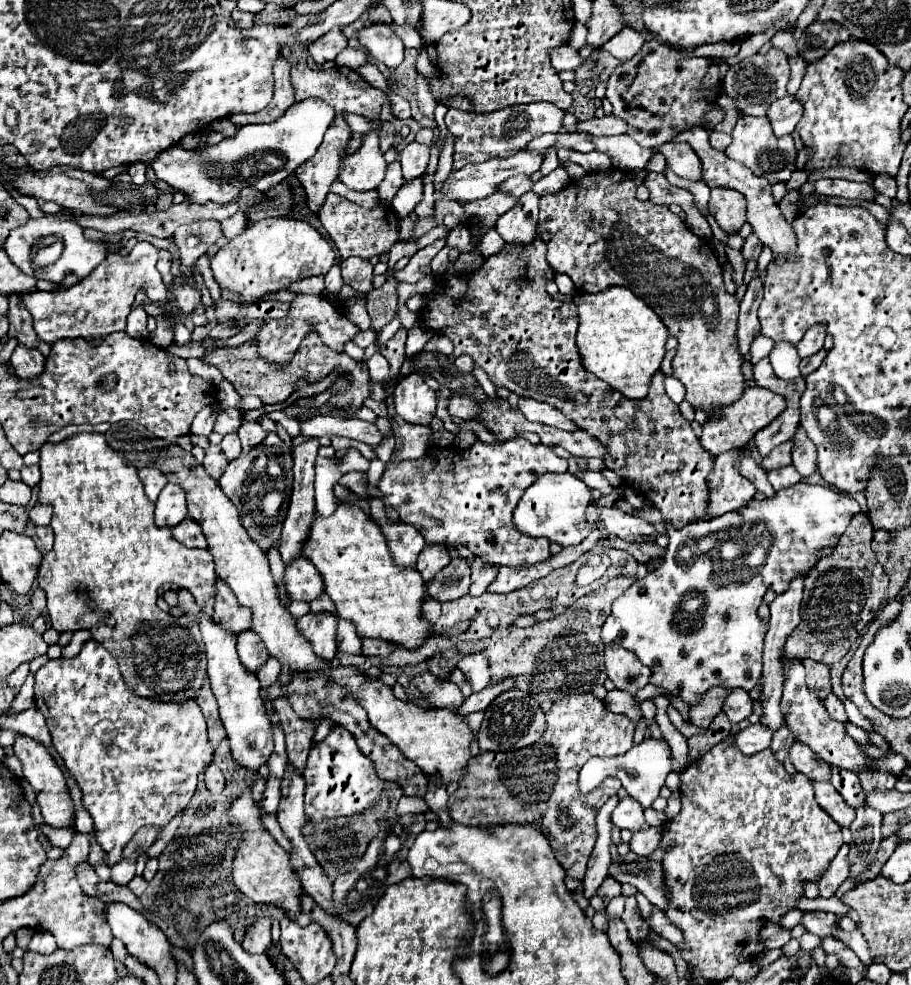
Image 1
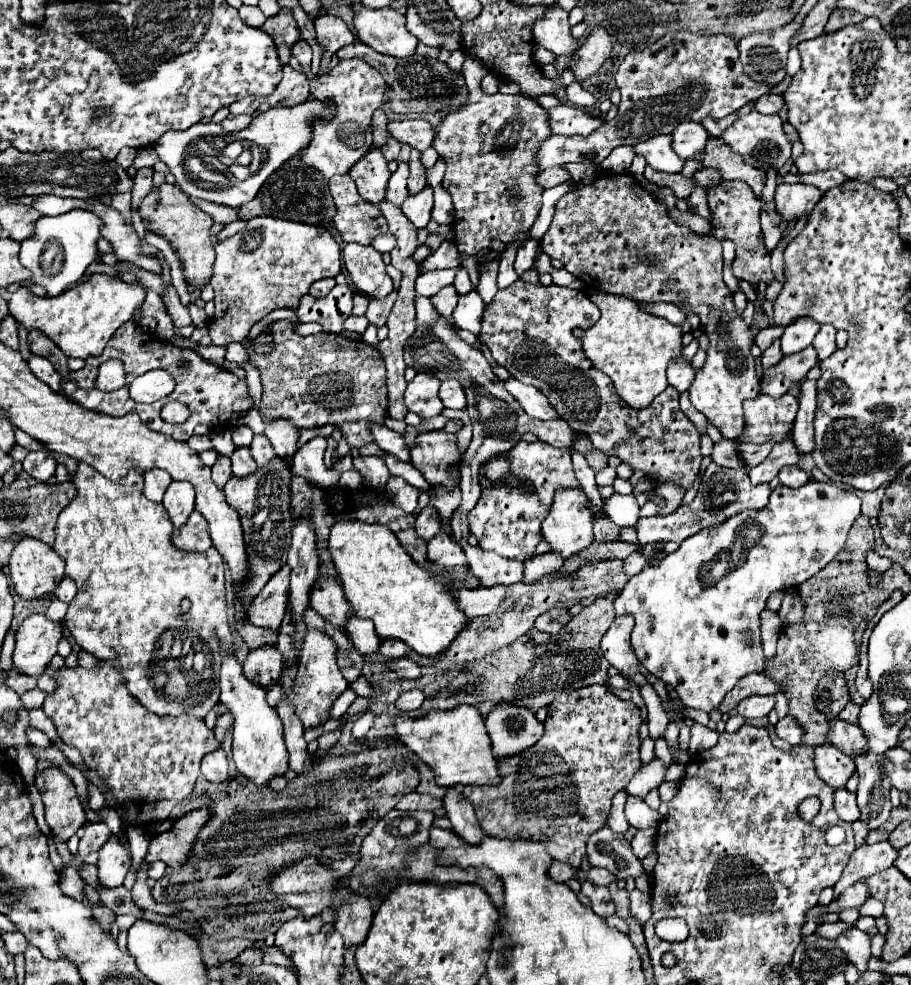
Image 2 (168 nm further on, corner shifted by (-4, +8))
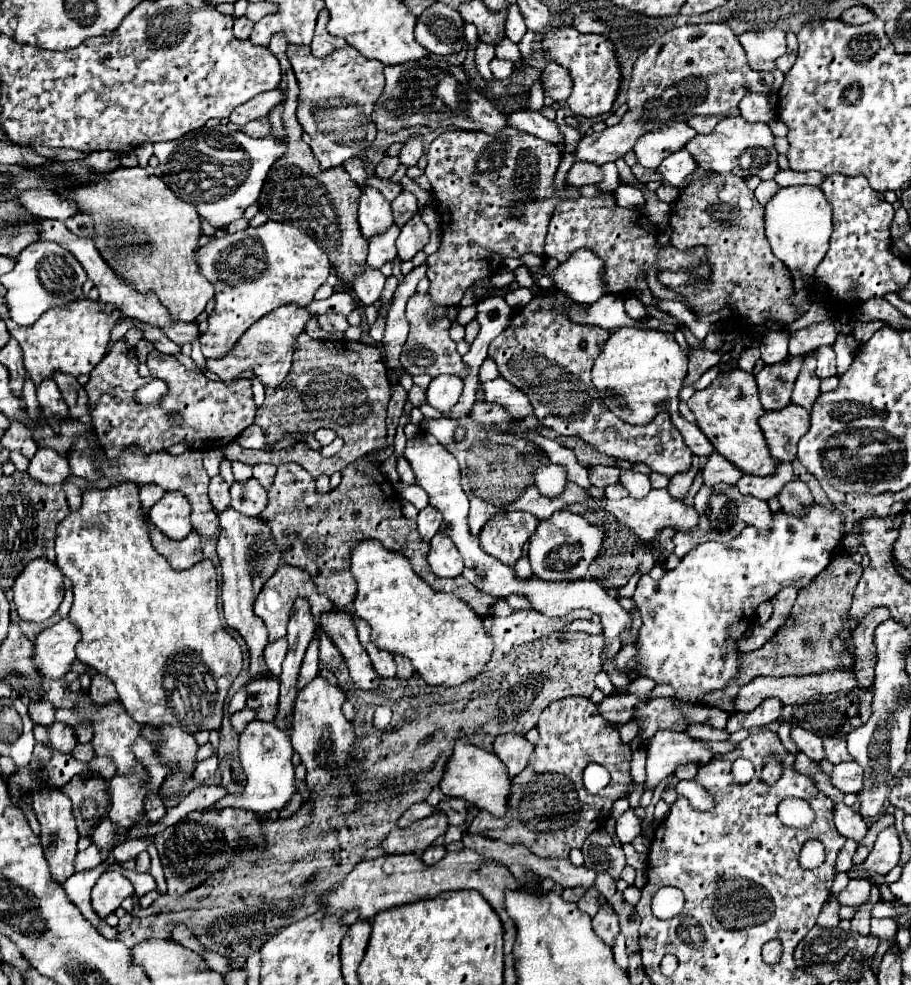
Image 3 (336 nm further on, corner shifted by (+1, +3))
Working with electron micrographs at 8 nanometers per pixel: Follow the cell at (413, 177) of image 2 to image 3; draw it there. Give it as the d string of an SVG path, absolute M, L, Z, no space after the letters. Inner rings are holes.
M402 192L394 202L392 202L392 214L394 214L394 224L396 226L404 226L414 214L418 212L418 202L416 196L410 192Z

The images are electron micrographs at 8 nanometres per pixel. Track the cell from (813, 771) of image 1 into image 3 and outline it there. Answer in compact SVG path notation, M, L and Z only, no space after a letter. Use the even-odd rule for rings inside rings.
M854 762L836 764L830 778L832 784L844 794L858 794L862 790L862 768L858 768Z

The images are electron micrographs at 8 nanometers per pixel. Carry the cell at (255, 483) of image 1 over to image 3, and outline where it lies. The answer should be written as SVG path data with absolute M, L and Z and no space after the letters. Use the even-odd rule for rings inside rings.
M228 508L220 514L220 536L218 536L218 558L222 566L222 604L224 618L230 628L234 628L248 644L250 650L250 678L272 676L264 662L264 648L268 644L268 632L262 620L254 614L254 598L262 590L264 582L274 574L282 564L280 552L274 546L270 528L266 522L250 516L238 514L234 508Z

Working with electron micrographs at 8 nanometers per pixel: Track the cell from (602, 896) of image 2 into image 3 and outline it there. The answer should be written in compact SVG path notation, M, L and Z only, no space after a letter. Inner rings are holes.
M608 906L600 908L600 912L592 918L592 928L602 942L614 948L614 940L616 940L616 934L620 932L620 926L618 926L618 916Z

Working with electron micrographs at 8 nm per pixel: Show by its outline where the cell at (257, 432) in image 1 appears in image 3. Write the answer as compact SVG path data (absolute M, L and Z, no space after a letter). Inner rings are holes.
M256 464L254 466L254 478L268 490L274 482L274 476L276 476L276 466L272 464Z

